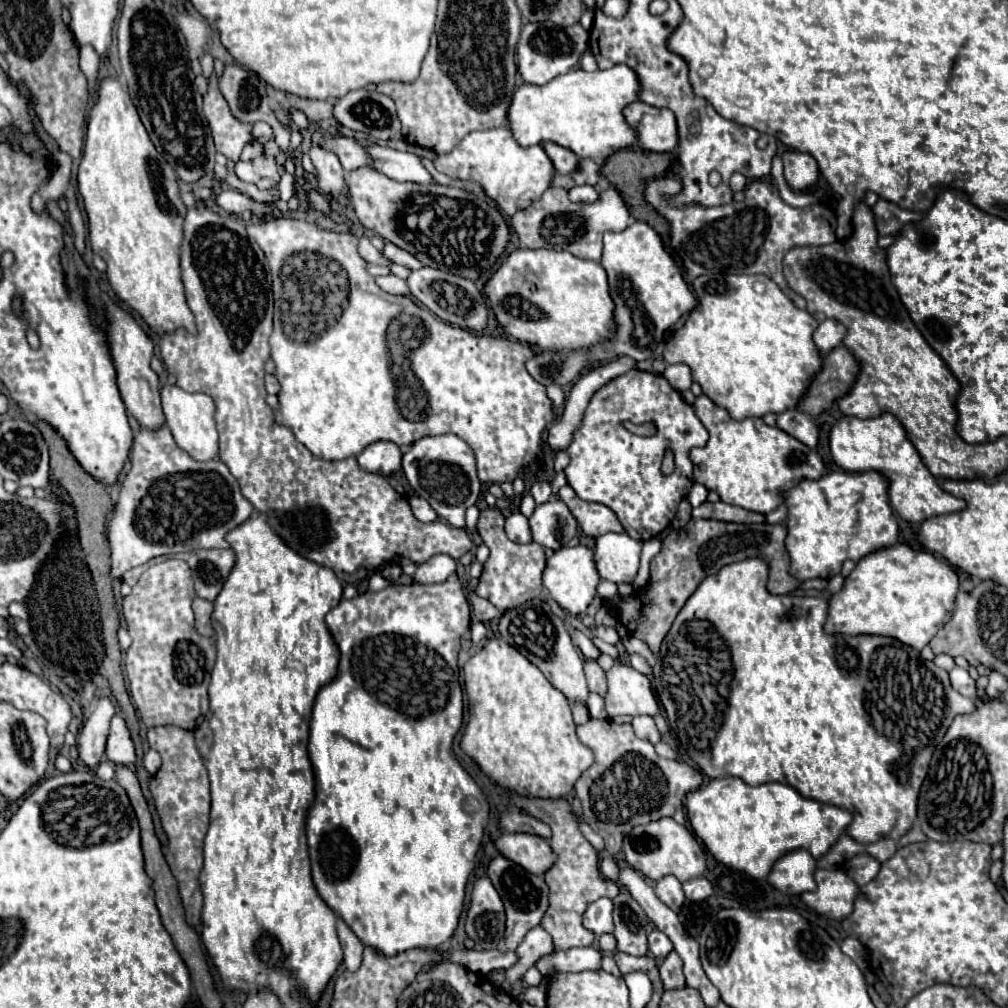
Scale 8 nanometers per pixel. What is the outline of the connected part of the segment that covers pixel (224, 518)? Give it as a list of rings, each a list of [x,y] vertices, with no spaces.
[[[141,429],[131,449],[131,471],[123,479],[117,507],[109,519],[111,577],[147,563],[159,555],[197,549],[227,549],[227,531],[253,515],[253,505],[241,495],[237,479],[223,461],[193,461],[175,445],[171,431]]]

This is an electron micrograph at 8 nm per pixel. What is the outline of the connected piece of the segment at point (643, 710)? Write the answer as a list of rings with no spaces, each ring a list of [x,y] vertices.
[[[615,663],[607,673],[605,709],[609,717],[617,715],[657,715],[659,705],[649,679],[631,665]]]

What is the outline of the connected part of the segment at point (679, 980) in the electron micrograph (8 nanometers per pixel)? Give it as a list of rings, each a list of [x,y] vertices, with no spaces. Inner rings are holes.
[[[671,951],[665,961],[659,967],[661,971],[661,979],[667,991],[671,989],[683,989],[685,987],[685,977],[683,977],[683,961],[679,959],[679,955],[675,951]]]

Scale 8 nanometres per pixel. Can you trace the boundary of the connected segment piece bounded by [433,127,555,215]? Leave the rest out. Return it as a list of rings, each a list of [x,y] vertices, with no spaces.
[[[509,127],[473,131],[459,145],[455,145],[451,153],[447,155],[435,153],[433,165],[437,171],[449,175],[451,179],[479,183],[483,193],[489,199],[493,199],[505,215],[513,215],[515,211],[529,207],[535,199],[539,199],[543,191],[549,187],[551,177],[555,173],[553,163],[543,151],[543,147],[541,145],[519,147]]]

